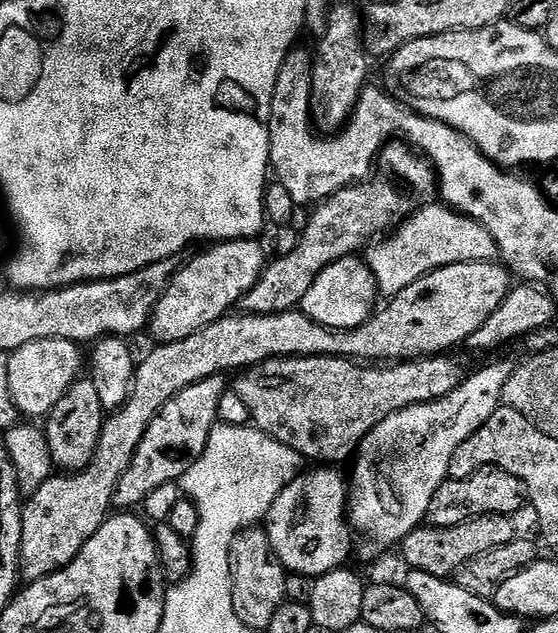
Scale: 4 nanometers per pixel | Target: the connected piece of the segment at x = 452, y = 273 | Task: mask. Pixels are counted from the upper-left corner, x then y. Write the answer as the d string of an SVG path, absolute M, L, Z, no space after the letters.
M492 260L489 262L462 262L461 264L449 264L437 268L433 272L429 272L425 276L421 276L421 280L417 280L413 284L409 284L409 288L405 288L401 292L390 295L387 307L376 309L372 313L367 322L362 323L359 327L352 330L334 330L331 327L326 327L324 324L319 324L315 320L303 313L301 309L290 310L289 312L281 312L280 314L248 314L246 312L232 312L224 316L221 320L217 320L213 324L209 324L205 328L201 328L201 332L193 332L193 336L185 336L185 340L177 340L176 342L165 342L156 345L156 350L151 350L147 355L142 355L141 361L135 368L135 379L131 385L131 395L125 405L120 410L114 411L104 421L103 431L99 437L97 448L93 452L93 460L89 460L89 464L83 470L78 472L68 473L66 476L53 476L49 480L45 480L45 484L41 484L41 488L37 492L33 492L33 496L26 499L23 506L23 523L21 524L21 548L19 549L19 572L24 583L30 584L41 580L45 576L49 576L53 572L57 572L61 568L65 568L77 556L77 552L81 552L81 548L88 542L91 537L97 532L97 528L101 528L101 524L105 524L109 515L113 510L115 493L117 492L117 484L121 480L121 476L125 476L125 472L129 468L129 464L133 464L133 456L137 452L137 444L141 444L141 440L145 436L145 432L149 428L149 424L157 416L157 412L161 412L161 408L165 408L165 404L169 400L173 400L173 396L177 396L177 392L181 392L185 388L189 388L193 384L197 384L206 378L212 378L214 374L230 375L230 370L234 372L242 372L250 367L256 366L258 362L268 362L271 358L350 358L352 360L362 360L367 364L390 364L392 362L409 362L412 358L427 358L435 355L446 355L448 352L454 351L454 346L463 346L469 336L473 336L473 332L477 332L477 328L481 328L485 324L485 320L489 320L489 316L493 316L493 312L497 312L497 308L501 308L501 304L507 298L508 292L511 291L513 285L513 274L510 269L502 261Z

